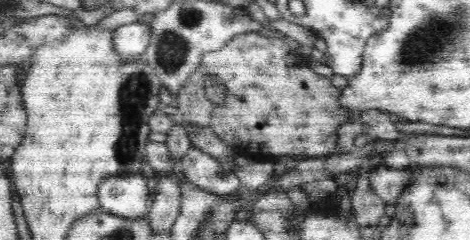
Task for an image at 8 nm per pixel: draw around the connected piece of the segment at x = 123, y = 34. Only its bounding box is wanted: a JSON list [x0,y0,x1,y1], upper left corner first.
[114,20,151,59]

